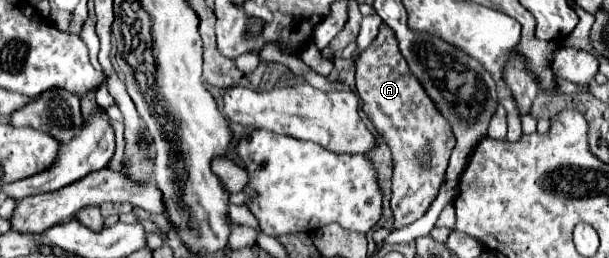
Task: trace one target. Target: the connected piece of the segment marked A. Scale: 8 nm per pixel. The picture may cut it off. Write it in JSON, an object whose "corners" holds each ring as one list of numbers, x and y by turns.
{"corners":[[386,23,380,25,376,39,356,63,356,89,364,101,366,115,392,149,394,175,390,209,394,213,394,227,406,227,420,219,434,201,438,187,444,181,454,135,448,121,438,113,438,109,434,109,430,97,426,97,420,81,410,73,400,55,396,35]]}

